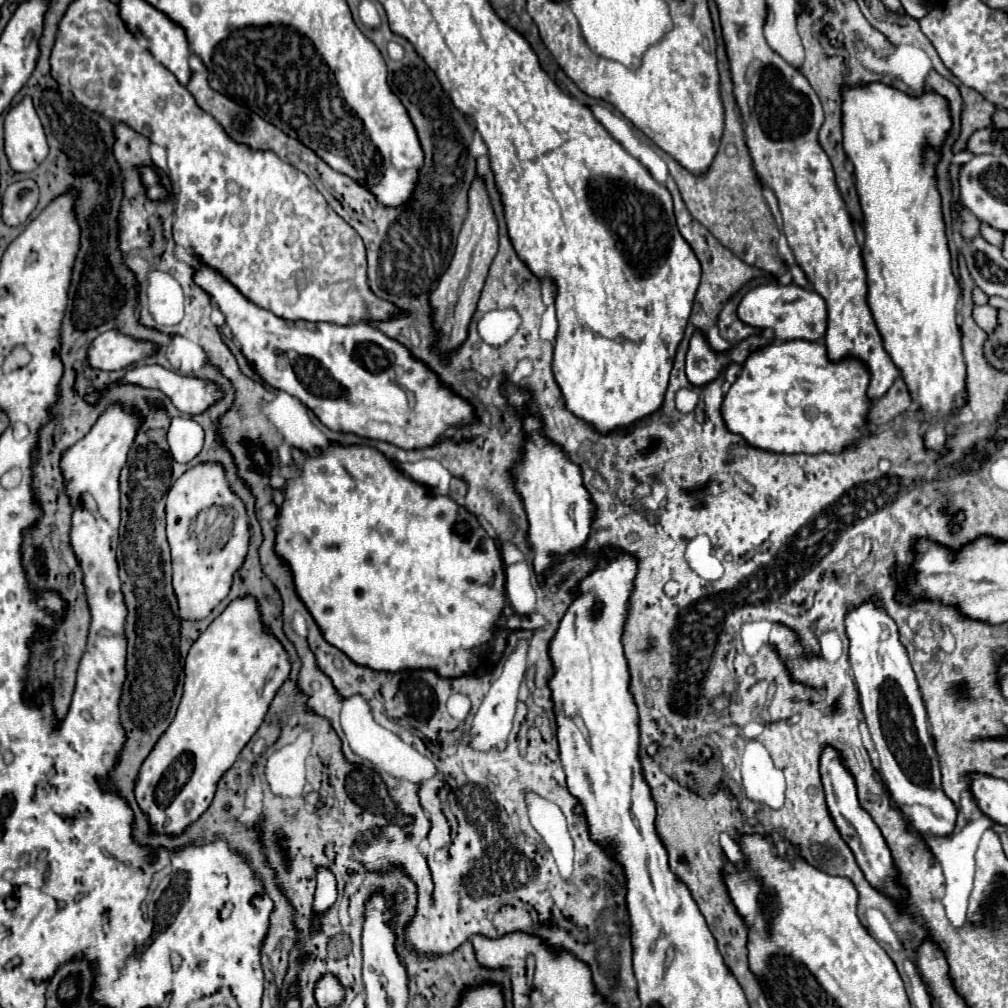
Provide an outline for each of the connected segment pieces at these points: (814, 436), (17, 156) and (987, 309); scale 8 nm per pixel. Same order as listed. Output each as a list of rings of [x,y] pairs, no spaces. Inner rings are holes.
[[[802,339],[784,341],[784,343],[770,343],[764,345],[742,365],[742,373],[736,377],[736,381],[730,385],[728,393],[722,401],[722,419],[726,423],[726,429],[742,435],[748,445],[760,447],[762,451],[772,453],[838,453],[846,445],[860,439],[864,431],[866,413],[870,407],[870,401],[866,399],[866,387],[868,387],[870,375],[866,367],[858,359],[842,359],[838,363],[830,363],[826,357],[826,345],[824,343],[810,343]],[[792,387],[804,387],[808,395],[798,407],[788,407],[786,393]]]
[[[24,97],[12,107],[4,121],[4,151],[14,172],[30,173],[44,161],[48,155],[48,143],[38,136],[46,136],[44,128],[34,111],[32,99]]]
[[[974,305],[972,309],[972,317],[976,319],[976,323],[986,331],[992,333],[996,327],[996,309],[990,305]]]

